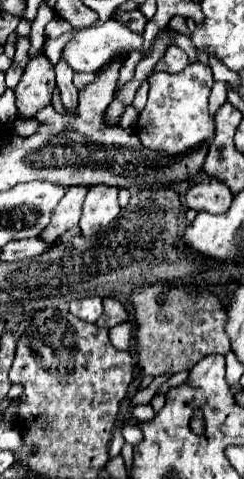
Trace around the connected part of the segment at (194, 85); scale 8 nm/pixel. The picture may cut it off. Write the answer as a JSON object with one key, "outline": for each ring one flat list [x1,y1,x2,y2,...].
{"outline":[[203,63,187,65,177,75,153,73,149,77,149,99,139,113,135,133,143,147,165,153,167,157,181,157,199,149,215,133,213,117,207,109,207,99,213,87,213,73]]}

